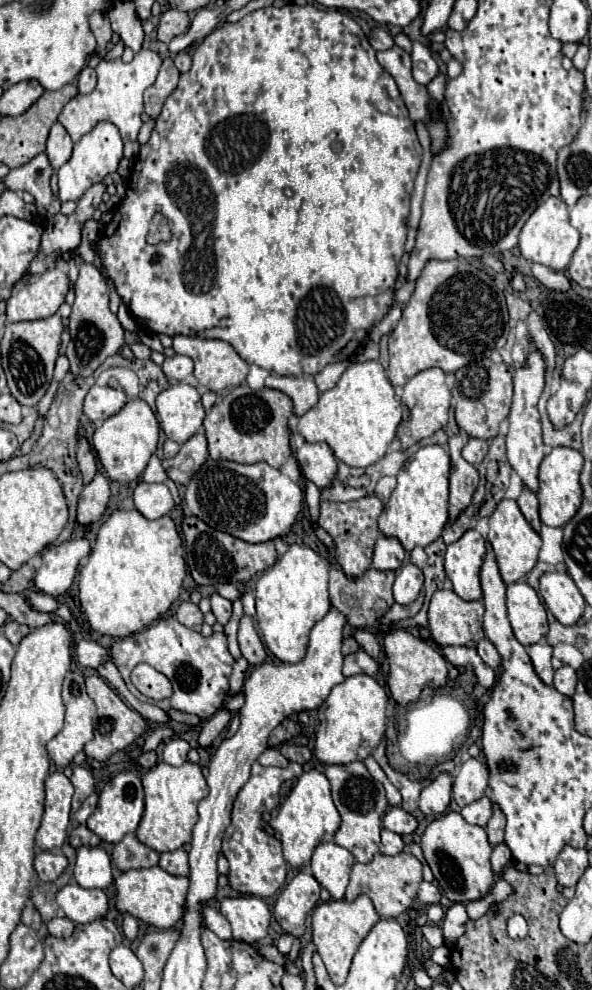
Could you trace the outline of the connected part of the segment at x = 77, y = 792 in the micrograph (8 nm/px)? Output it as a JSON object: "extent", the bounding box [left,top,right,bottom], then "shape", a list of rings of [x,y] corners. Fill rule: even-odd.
{"extent":[70,765,94,813],"shape":[[[76,765],[74,773],[70,777],[72,785],[74,785],[74,797],[72,797],[72,813],[78,811],[78,807],[82,805],[82,801],[94,791],[94,777],[92,771],[84,765]]]}

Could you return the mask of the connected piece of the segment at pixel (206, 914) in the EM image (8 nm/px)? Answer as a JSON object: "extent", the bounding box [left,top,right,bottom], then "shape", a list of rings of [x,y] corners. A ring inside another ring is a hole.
{"extent":[202,905,232,939],"shape":[[[204,905],[204,909],[202,909],[202,923],[204,923],[212,933],[216,933],[220,939],[230,939],[230,937],[232,937],[228,919],[226,919],[218,909],[214,909],[214,907],[210,907],[210,905]]]}

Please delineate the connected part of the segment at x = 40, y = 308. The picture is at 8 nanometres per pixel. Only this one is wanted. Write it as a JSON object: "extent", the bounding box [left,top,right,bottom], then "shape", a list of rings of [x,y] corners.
{"extent":[8,267,68,321],"shape":[[[54,267],[34,283],[28,283],[26,287],[20,287],[12,293],[8,299],[8,321],[32,321],[32,319],[44,319],[58,311],[58,307],[64,303],[64,297],[68,293],[68,275]]]}

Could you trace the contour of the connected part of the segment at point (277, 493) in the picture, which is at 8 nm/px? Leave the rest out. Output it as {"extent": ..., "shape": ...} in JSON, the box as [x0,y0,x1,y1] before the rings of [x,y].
{"extent":[184,459,302,543],"shape":[[[208,459],[188,481],[184,503],[192,515],[212,529],[224,531],[248,543],[264,543],[288,535],[302,509],[302,489],[290,477],[268,463],[242,465],[234,461]]]}

